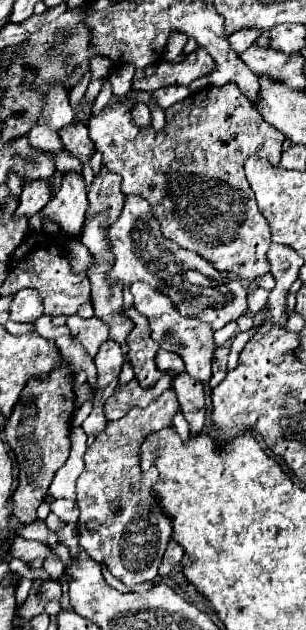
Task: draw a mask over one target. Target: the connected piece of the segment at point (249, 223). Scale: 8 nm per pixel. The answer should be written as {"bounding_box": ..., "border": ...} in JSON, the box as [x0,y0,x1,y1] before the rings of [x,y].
{"bounding_box":[88,83,284,281],"border":[[[226,83],[222,87],[214,87],[214,85],[208,85],[196,93],[192,93],[190,97],[186,97],[184,101],[180,103],[174,103],[172,107],[166,109],[166,127],[162,131],[154,131],[152,127],[138,127],[134,125],[132,121],[132,107],[124,105],[124,103],[116,103],[116,105],[106,105],[98,115],[90,115],[88,117],[88,131],[90,131],[90,139],[92,143],[96,145],[96,149],[102,151],[104,155],[104,163],[106,167],[112,171],[112,173],[118,173],[122,175],[122,193],[124,195],[142,195],[150,201],[152,205],[152,211],[156,213],[158,221],[162,223],[162,231],[164,231],[164,237],[176,241],[180,247],[184,249],[194,249],[198,255],[202,255],[206,261],[210,261],[218,271],[222,273],[230,273],[230,275],[236,275],[240,279],[246,279],[246,281],[254,281],[256,277],[260,275],[266,275],[270,271],[270,263],[266,259],[266,253],[270,249],[270,225],[266,221],[266,217],[260,213],[258,205],[256,205],[256,199],[254,199],[254,193],[248,185],[248,181],[244,179],[244,161],[252,155],[252,153],[258,153],[260,157],[268,159],[272,165],[278,165],[280,163],[280,153],[282,153],[282,143],[284,143],[284,135],[268,125],[262,117],[260,117],[260,111],[256,107],[252,107],[252,103],[246,99],[246,95],[238,89],[236,83]]]}

